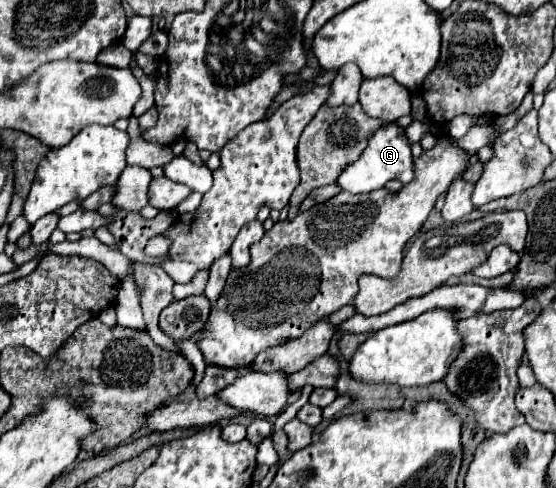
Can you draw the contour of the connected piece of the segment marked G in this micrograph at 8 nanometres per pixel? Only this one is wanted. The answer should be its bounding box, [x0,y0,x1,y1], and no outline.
[334,124,414,194]

